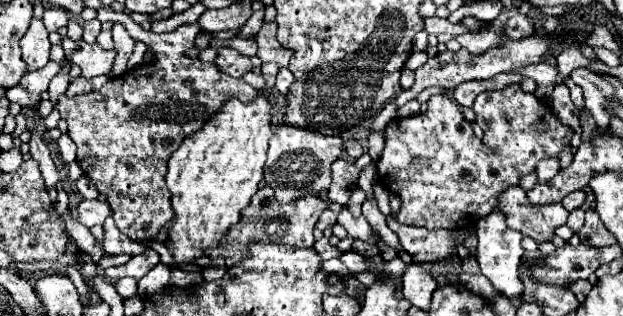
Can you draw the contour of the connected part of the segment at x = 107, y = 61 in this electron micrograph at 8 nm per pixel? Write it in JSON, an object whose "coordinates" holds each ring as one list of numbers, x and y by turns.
{"coordinates":[[63,34,61,46,65,50,65,56,71,60,71,64,77,64,81,68,81,76,91,80,95,76,109,76,115,62,115,50,105,50,99,44,87,44,83,40,71,40]]}

